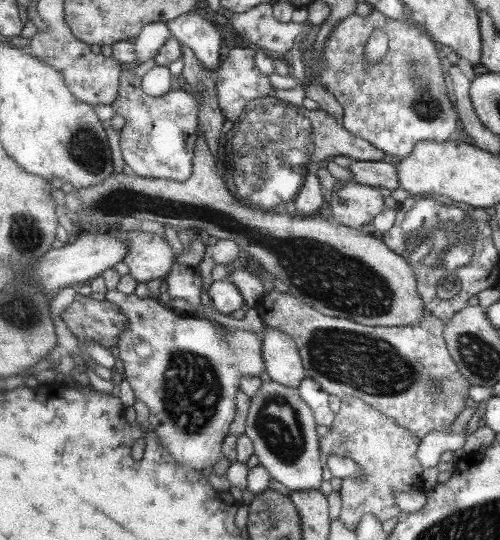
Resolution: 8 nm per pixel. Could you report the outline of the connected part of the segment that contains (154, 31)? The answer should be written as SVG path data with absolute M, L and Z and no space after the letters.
M164 22L145 23L141 27L139 34L134 37L134 52L136 58L133 64L138 64L154 58L159 50L159 47L171 36Z

